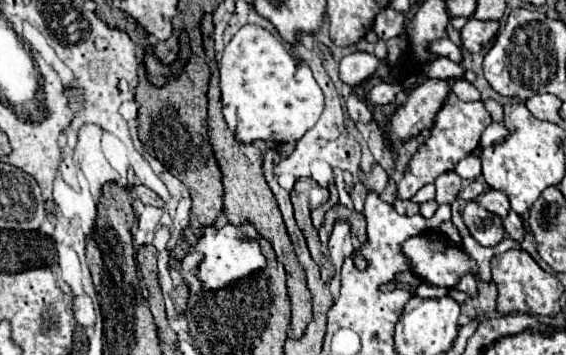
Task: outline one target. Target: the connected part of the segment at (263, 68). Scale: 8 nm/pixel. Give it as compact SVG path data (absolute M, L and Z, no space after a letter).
M245 25L235 33L235 37L223 51L219 73L221 73L223 115L235 139L241 143L249 145L253 141L275 141L275 143L299 141L305 135L305 131L317 123L323 111L323 91L317 87L317 81L313 79L311 67L303 59L291 55L281 41L277 41L267 29L259 25Z

